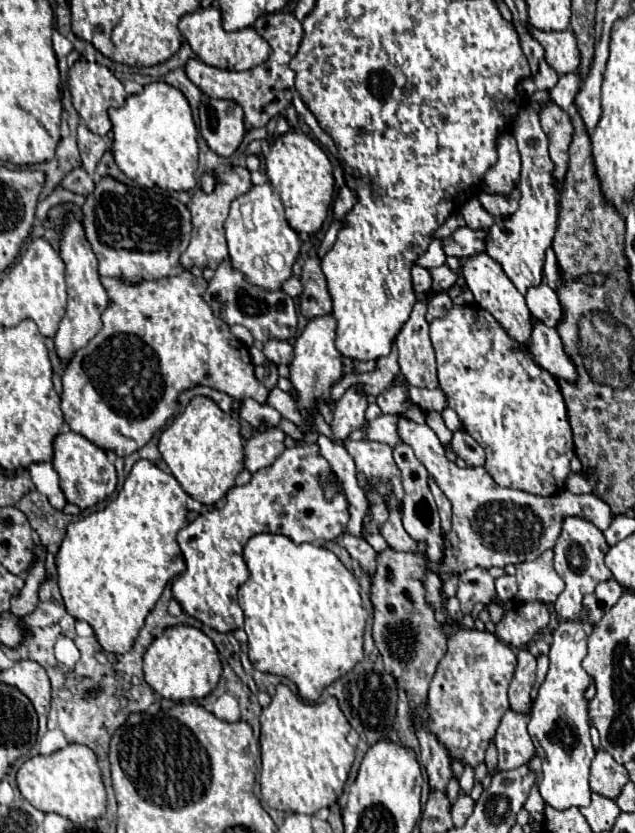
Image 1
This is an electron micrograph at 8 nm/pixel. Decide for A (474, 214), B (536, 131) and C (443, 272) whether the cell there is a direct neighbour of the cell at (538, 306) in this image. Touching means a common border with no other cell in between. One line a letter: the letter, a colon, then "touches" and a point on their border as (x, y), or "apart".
A: apart
B: touches (533, 287)
C: apart

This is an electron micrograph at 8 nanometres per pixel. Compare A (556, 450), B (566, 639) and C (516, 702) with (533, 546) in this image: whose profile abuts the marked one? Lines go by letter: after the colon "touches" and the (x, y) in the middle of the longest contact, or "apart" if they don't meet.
A: touches (518, 488)
B: apart
C: apart

